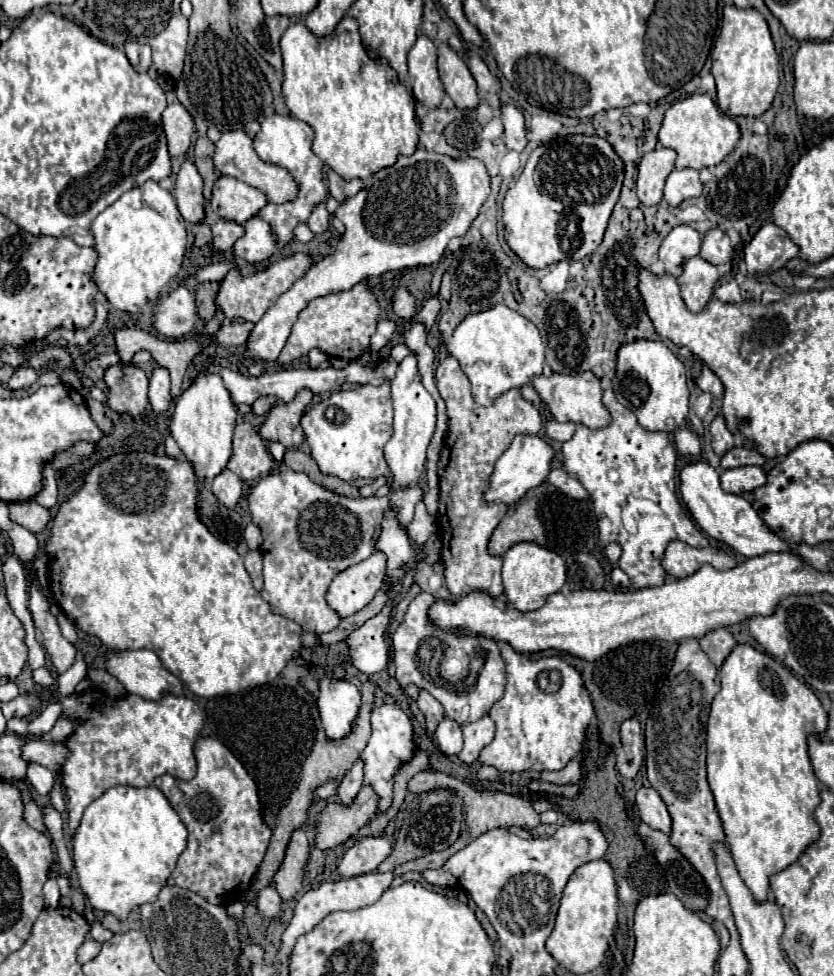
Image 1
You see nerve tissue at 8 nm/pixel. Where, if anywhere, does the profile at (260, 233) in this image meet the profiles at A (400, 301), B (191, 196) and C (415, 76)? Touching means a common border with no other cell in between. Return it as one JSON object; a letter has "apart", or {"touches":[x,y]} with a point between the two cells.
{"A":"apart","B":"apart","C":"apart"}

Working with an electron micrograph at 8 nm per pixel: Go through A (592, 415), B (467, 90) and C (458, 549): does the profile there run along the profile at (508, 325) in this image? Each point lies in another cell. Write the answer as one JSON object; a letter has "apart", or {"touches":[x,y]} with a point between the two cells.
{"A":{"touches":[535,374]},"B":"apart","C":{"touches":[470,385]}}

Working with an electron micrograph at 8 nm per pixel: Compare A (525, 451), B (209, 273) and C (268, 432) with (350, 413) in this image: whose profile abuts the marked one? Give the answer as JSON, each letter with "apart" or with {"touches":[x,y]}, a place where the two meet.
{"A":"apart","B":"apart","C":{"touches":[300,424]}}

